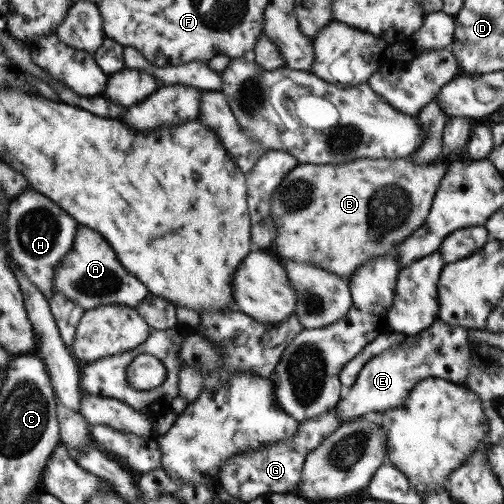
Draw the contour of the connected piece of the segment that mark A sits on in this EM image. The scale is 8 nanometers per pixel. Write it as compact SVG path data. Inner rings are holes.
M84 225L78 226L72 250L62 258L60 268L56 268L53 290L76 301L84 310L109 304L136 308L149 293L146 285L130 274L118 261L110 243L99 232Z

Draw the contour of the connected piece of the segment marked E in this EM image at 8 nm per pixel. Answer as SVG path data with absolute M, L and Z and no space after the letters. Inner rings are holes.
M438 318L415 335L409 335L406 343L387 348L372 357L358 373L356 382L351 386L348 396L341 398L336 406L339 418L345 423L368 413L378 413L401 406L412 388L428 377L449 380L463 384L472 367L470 354L470 331L466 327L450 325Z

